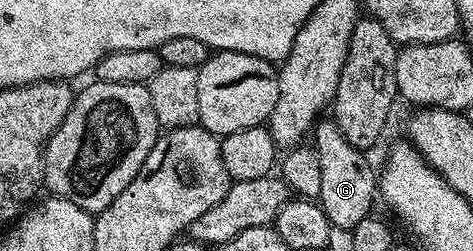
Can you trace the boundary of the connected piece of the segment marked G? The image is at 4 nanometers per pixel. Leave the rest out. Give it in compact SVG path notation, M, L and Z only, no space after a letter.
M323 118L313 129L313 147L317 154L317 162L321 162L321 194L318 203L325 210L332 229L350 230L361 222L361 218L372 215L371 203L377 200L377 172L371 169L360 149L349 146L337 130L334 119Z

